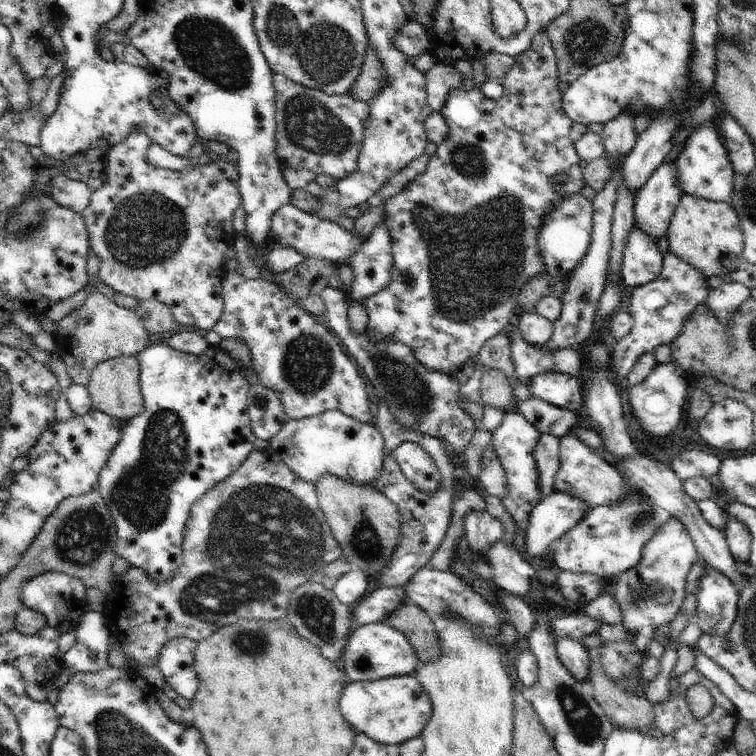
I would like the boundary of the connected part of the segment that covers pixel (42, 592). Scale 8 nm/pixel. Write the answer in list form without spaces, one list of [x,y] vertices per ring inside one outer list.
[[[50,571],[30,579],[23,586],[21,603],[24,607],[43,614],[46,617],[47,626],[58,629],[62,636],[65,632],[75,630],[81,616],[87,610],[86,588],[87,586],[79,578],[66,573]]]

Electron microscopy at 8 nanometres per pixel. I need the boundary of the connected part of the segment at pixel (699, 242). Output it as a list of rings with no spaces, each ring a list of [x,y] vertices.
[[[683,194],[667,229],[669,252],[697,268],[706,279],[726,276],[740,264],[743,228],[736,209],[728,202],[709,201]]]

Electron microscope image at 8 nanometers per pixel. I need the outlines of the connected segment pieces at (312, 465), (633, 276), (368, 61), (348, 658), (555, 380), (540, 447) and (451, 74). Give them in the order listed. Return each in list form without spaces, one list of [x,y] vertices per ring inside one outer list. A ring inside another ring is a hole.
[[[326,411],[302,420],[289,419],[269,441],[270,449],[302,480],[315,484],[324,475],[336,475],[357,485],[376,484],[387,454],[384,437],[374,424],[361,423],[340,411]]]
[[[640,229],[630,231],[626,248],[624,249],[623,263],[621,268],[622,282],[626,288],[635,288],[654,282],[663,269],[663,255],[658,251],[658,239],[649,237],[647,233]]]
[[[368,43],[365,50],[363,69],[360,71],[350,92],[348,92],[350,96],[367,103],[370,103],[371,99],[385,85],[385,68],[381,60],[378,59],[376,52],[377,50]]]
[[[368,623],[358,627],[348,637],[343,660],[347,682],[375,681],[388,677],[410,675],[418,666],[414,647],[403,632],[384,623]]]
[[[540,373],[528,387],[531,396],[572,412],[583,412],[584,382],[564,373]]]
[[[541,433],[535,446],[535,459],[539,470],[539,485],[541,488],[541,500],[550,493],[551,484],[555,472],[560,468],[559,444],[561,439],[557,436]]]
[[[437,61],[424,76],[429,107],[441,114],[450,91],[459,89],[465,76],[456,71],[454,63],[445,65],[442,61]]]

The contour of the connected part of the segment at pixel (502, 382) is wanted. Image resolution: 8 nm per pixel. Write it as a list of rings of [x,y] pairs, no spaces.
[[[488,369],[481,376],[481,402],[501,409],[510,408],[515,402],[512,386],[502,370]]]

